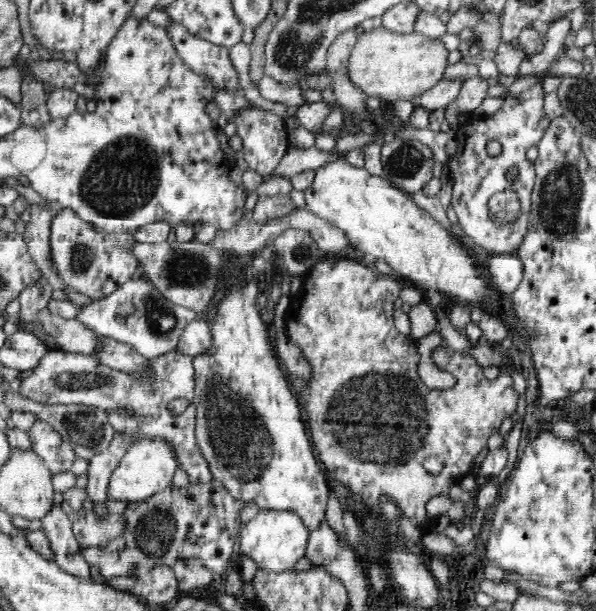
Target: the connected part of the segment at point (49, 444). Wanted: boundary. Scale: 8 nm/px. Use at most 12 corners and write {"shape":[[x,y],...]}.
{"shape":[[50,423],[28,430],[51,473],[71,470],[76,453]]}

